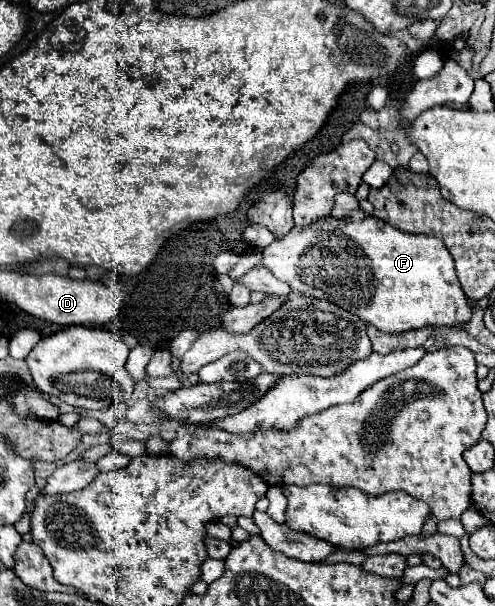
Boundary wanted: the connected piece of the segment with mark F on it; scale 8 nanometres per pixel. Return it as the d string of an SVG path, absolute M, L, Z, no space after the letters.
M323 216L313 224L299 228L293 226L289 236L271 242L263 250L265 268L273 272L279 280L287 282L291 290L311 294L311 296L325 296L333 304L357 314L363 322L377 326L381 332L405 332L417 330L425 326L455 326L467 322L471 316L471 306L461 290L461 284L455 274L453 258L449 250L437 240L435 236L421 236L421 234L405 234L373 216L365 216L355 224L349 218L333 218Z

